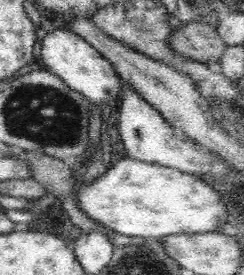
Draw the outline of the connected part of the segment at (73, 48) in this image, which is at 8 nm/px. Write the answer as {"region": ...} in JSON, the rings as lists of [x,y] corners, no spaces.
{"region":[[[64,27],[46,33],[42,39],[41,58],[50,69],[50,74],[60,77],[68,87],[82,93],[91,102],[114,99],[123,85],[112,64],[106,61],[97,49]]]}

